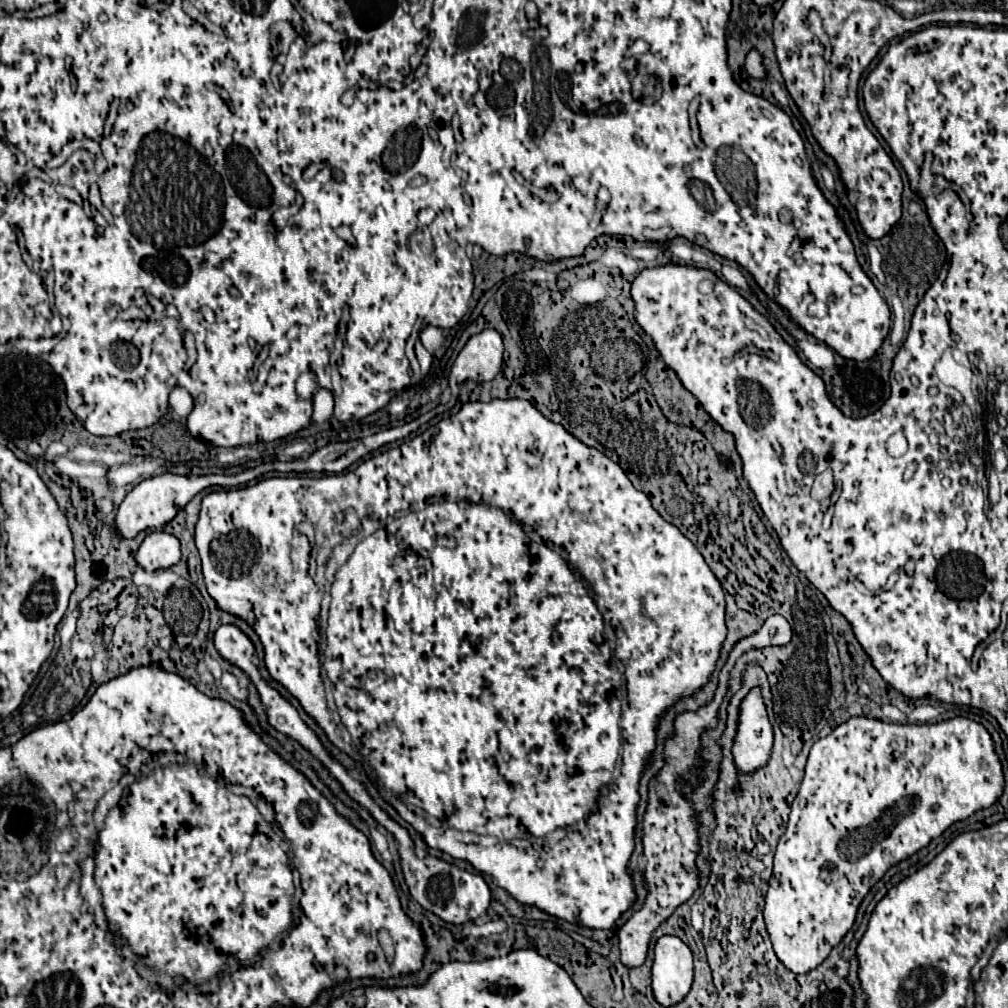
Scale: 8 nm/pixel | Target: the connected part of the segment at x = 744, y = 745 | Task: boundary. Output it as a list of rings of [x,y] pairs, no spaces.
[[[751,690],[751,694],[741,704],[741,724],[733,748],[737,766],[743,772],[757,770],[767,762],[771,746],[773,730],[767,720],[765,704],[761,700],[759,690]]]

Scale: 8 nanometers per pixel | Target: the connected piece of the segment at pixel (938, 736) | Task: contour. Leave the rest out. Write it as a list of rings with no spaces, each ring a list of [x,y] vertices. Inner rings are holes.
[[[957,716],[953,720],[945,720],[939,724],[905,724],[905,726],[903,724],[887,724],[887,722],[871,720],[871,718],[851,718],[851,720],[843,722],[841,726],[837,726],[829,736],[817,740],[809,752],[803,784],[799,788],[797,798],[793,800],[787,830],[777,844],[773,878],[769,880],[769,890],[765,894],[763,916],[777,958],[795,974],[805,974],[805,972],[817,968],[829,956],[831,948],[835,948],[841,942],[841,938],[851,930],[861,900],[867,896],[867,892],[873,888],[873,884],[885,876],[885,872],[891,866],[899,864],[901,860],[907,860],[917,850],[929,846],[929,842],[933,838],[941,836],[953,822],[965,820],[971,814],[993,806],[1001,794],[1003,794],[1003,772],[1001,772],[1001,764],[999,764],[999,758],[993,748],[993,740],[981,724],[977,724],[969,718]]]

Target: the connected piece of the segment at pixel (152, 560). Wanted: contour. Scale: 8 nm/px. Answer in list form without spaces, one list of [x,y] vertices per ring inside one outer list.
[[[151,532],[139,546],[135,560],[147,572],[171,568],[181,560],[179,540],[167,532]]]

